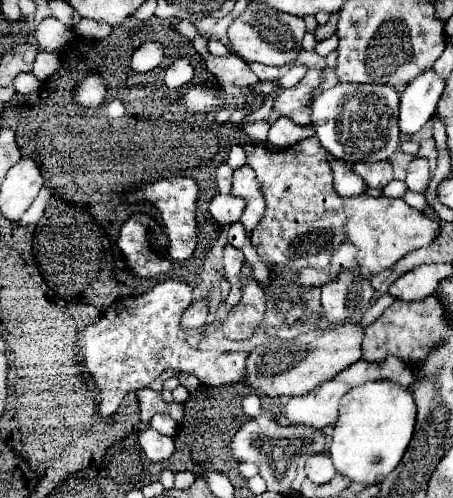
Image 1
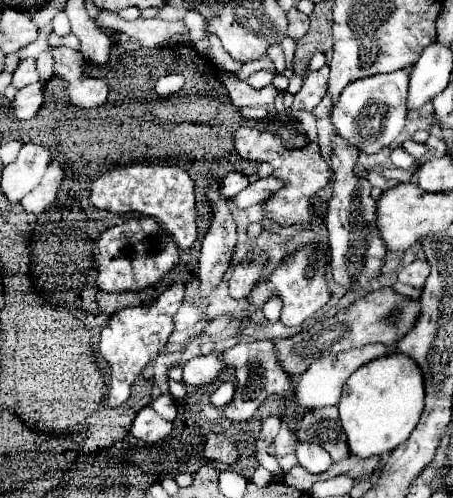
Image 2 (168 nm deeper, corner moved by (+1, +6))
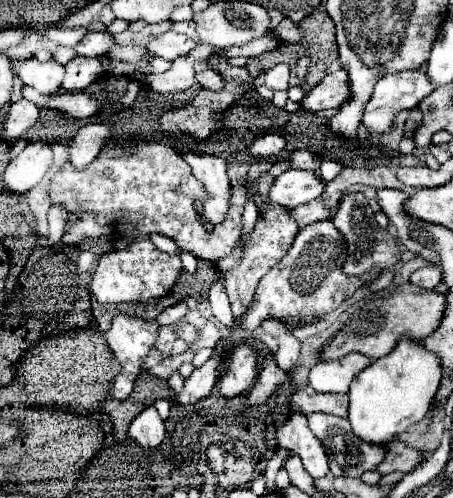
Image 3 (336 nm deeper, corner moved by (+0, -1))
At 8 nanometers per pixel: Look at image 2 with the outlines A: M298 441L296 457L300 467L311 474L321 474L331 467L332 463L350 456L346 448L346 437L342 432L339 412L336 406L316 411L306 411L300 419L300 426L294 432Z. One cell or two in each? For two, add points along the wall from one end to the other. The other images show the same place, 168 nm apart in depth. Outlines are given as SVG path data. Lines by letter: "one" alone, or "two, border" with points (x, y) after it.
A: two, border (298, 442), (316, 441), (330, 454), (333, 462)

